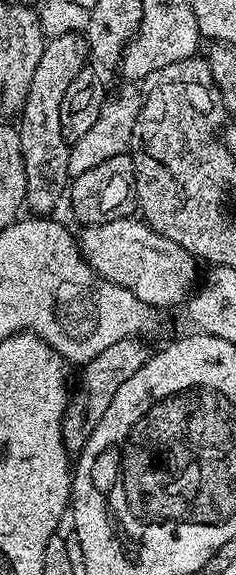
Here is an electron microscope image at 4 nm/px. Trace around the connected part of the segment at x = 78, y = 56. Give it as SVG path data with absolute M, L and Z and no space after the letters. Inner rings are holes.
M80 33L58 34L47 42L42 51L42 59L38 59L38 67L30 79L30 91L26 95L26 103L18 114L18 132L22 143L22 163L26 167L26 195L24 200L27 208L36 215L51 214L51 209L60 201L60 196L65 196L70 185L68 172L68 151L70 143L62 135L62 95L66 95L66 87L74 80L74 75L82 71L89 64L90 54L88 42Z

